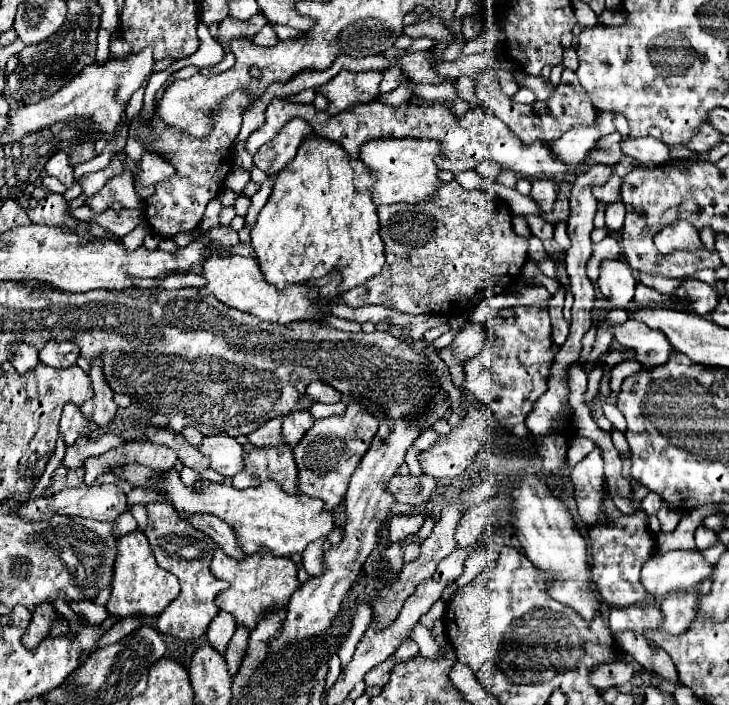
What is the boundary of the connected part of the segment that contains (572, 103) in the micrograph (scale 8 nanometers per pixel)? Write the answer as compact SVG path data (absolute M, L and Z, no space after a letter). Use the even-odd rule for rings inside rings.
M488 68L482 76L474 78L476 82L476 96L480 98L482 106L488 106L510 130L525 144L531 144L534 140L540 140L540 142L552 142L556 140L558 136L562 136L566 130L578 126L578 124L588 124L592 126L594 124L594 106L586 94L586 90L582 90L582 84L578 82L576 74L570 72L570 70L564 70L564 74L570 78L572 82L572 88L574 92L568 94L568 98L562 98L564 94L558 94L554 92L552 98L548 100L536 100L532 104L518 104L514 102L512 98L508 98L500 86L498 86L498 74L494 68ZM548 138L548 140L546 140Z

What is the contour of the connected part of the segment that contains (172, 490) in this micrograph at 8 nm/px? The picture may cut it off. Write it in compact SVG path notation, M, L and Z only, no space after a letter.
M176 470L166 472L168 480L160 488L168 494L172 506L180 512L196 514L210 512L220 516L224 522L234 526L238 540L242 542L244 554L260 554L260 550L268 550L274 556L294 556L302 554L304 548L320 538L328 538L334 528L338 528L336 512L328 512L324 502L318 498L310 498L304 494L288 494L282 490L278 482L262 482L262 486L238 490L232 484L206 484L202 492L196 492L192 486L184 486L180 482L180 474Z

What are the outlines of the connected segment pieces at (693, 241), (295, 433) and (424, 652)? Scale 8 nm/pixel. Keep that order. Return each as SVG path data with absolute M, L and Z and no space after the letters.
M682 220L660 230L656 234L654 242L656 242L658 252L662 252L662 254L668 254L672 250L696 250L698 246L702 246L694 226L690 226L688 222L682 222Z
M310 406L306 408L300 408L300 410L294 410L292 414L288 414L282 422L282 434L284 434L284 440L286 444L292 448L300 442L302 434L312 426L314 422L314 416L310 412Z
M418 623L414 632L410 634L410 638L418 644L418 648L420 648L420 656L426 656L426 658L432 658L432 660L440 660L440 646L438 646L438 642L434 640L434 636L432 636L432 632L428 630L428 628L424 628L422 624Z

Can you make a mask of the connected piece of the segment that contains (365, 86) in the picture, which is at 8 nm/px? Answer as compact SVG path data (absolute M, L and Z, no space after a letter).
M342 70L328 84L320 86L318 92L328 96L328 114L352 110L356 104L368 104L376 100L382 72L350 72Z

